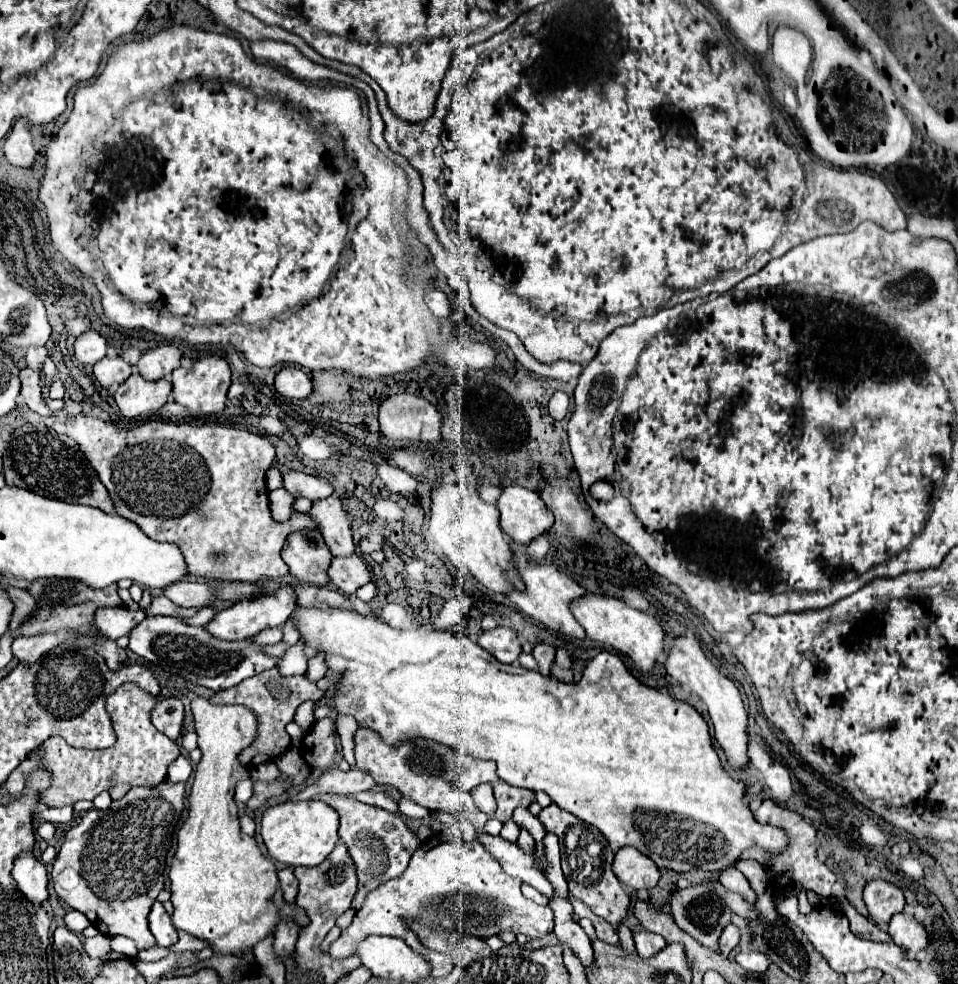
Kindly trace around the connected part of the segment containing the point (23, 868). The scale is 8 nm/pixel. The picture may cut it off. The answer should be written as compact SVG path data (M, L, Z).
M34 852L20 854L14 860L12 876L20 888L20 892L34 904L42 904L48 898L48 874L44 864L34 856Z

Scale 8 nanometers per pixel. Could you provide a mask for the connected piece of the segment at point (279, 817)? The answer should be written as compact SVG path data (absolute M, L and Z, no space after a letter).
M322 800L294 802L270 806L262 814L260 834L268 848L268 856L286 866L318 866L338 842L338 812Z

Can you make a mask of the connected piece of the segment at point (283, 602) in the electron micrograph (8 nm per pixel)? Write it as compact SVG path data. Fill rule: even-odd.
M284 584L272 594L262 592L260 596L238 600L230 608L220 610L216 618L206 626L206 630L210 630L210 634L222 640L246 640L266 628L280 628L288 620L288 616L294 612L294 608L296 608L296 592L292 586Z

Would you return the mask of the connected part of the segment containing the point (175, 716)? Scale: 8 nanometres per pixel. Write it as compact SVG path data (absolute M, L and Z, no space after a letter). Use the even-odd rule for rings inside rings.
M168 698L158 702L152 712L152 724L158 732L166 734L170 740L180 740L182 736L182 720L184 720L184 706L178 698Z

